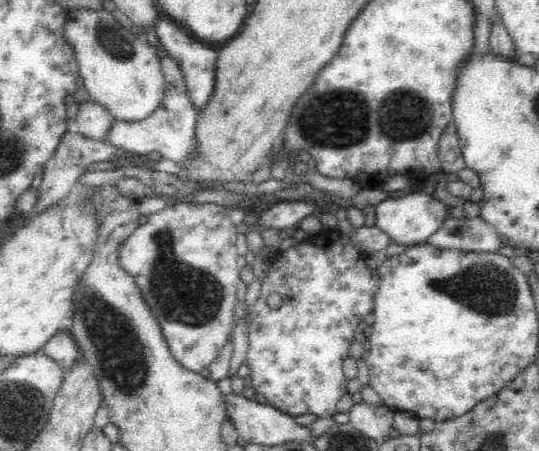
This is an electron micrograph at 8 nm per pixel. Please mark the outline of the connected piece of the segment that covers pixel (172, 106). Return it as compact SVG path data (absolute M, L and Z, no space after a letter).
M144 28L143 32L146 43L153 46L160 59L165 82L164 98L161 105L144 120L128 122L115 119L112 126L108 128L107 138L104 142L132 154L148 156L158 151L163 158L174 161L174 163L186 163L197 152L194 132L197 110L193 107L189 97L188 87L179 64L170 55L166 55L167 51L160 44L155 28Z

